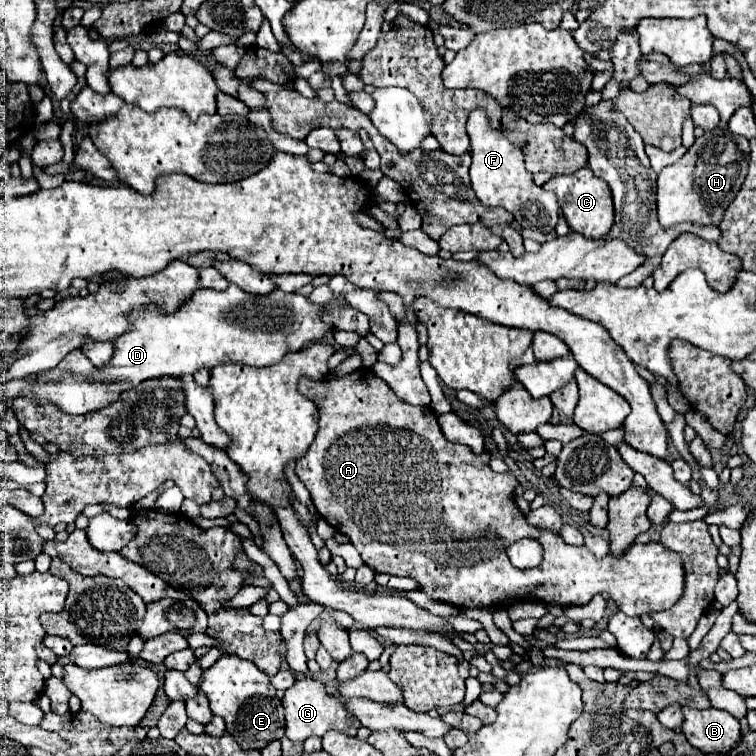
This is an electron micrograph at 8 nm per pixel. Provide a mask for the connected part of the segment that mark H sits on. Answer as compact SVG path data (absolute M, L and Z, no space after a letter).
M714 129L706 131L694 141L694 145L684 153L680 161L666 167L658 175L658 221L664 229L680 223L712 225L718 227L722 221L722 211L740 191L746 177L750 157L748 139L732 135L730 131Z

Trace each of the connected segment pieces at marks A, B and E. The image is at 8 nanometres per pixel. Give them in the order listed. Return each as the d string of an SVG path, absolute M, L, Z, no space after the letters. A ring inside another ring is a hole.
M358 369L358 371L352 371L344 377L336 377L336 379L320 379L320 381L314 381L314 379L308 379L308 377L300 377L298 381L298 391L304 393L304 397L308 397L320 411L320 429L316 433L316 439L310 447L310 451L300 457L296 461L296 475L298 479L306 485L306 489L310 491L310 497L312 497L312 503L316 507L316 511L334 527L334 531L346 535L350 539L350 543L360 551L362 559L366 565L370 565L374 571L382 571L382 573L390 573L390 575L398 575L398 577L410 577L414 581L420 583L422 591L426 591L428 597L432 597L434 601L442 601L442 603L450 603L454 607L460 607L460 611L466 611L466 609L496 609L496 607L504 607L506 599L508 601L542 601L542 603L552 603L554 605L560 605L562 609L564 607L576 607L576 605L586 605L596 593L602 593L602 595L610 595L616 605L630 617L640 617L644 613L650 613L650 611L664 611L664 609L670 609L682 595L682 589L684 589L684 569L682 569L682 563L680 563L680 557L674 553L674 551L668 551L662 543L632 543L622 555L612 555L608 553L606 557L602 559L596 559L594 553L586 547L586 545L568 545L562 541L560 535L552 533L550 529L540 529L540 527L534 527L526 521L526 515L518 509L518 505L514 503L514 489L520 485L516 475L512 471L506 471L506 473L494 473L490 469L490 459L492 459L492 453L490 451L484 451L482 455L474 455L472 449L468 449L466 445L460 445L460 443L452 443L448 441L444 435L442 435L442 429L436 421L436 415L430 407L416 407L416 405L410 405L402 399L398 399L394 395L394 391L372 371L372 369ZM522 537L530 537L530 539L536 539L542 547L544 547L544 561L534 567L534 569L516 569L510 559L508 559L508 553L506 549L516 543L518 539Z
M682 707L682 713L682 731L688 743L700 749L702 753L728 753L740 741L738 719L722 709Z
M222 655L212 667L202 671L198 683L200 691L208 697L214 715L226 721L226 731L238 741L242 749L262 749L268 743L284 737L284 707L270 685L268 675L252 661L236 655Z

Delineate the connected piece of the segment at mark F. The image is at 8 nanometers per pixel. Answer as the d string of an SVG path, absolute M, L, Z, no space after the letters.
M484 109L470 111L466 131L470 137L470 155L472 155L472 165L470 165L472 189L476 197L482 201L482 205L504 207L506 211L514 215L520 227L540 229L542 233L554 231L556 221L558 221L556 195L544 191L532 181L532 175L524 169L522 151L516 145L508 143L502 131L490 127L488 113Z

